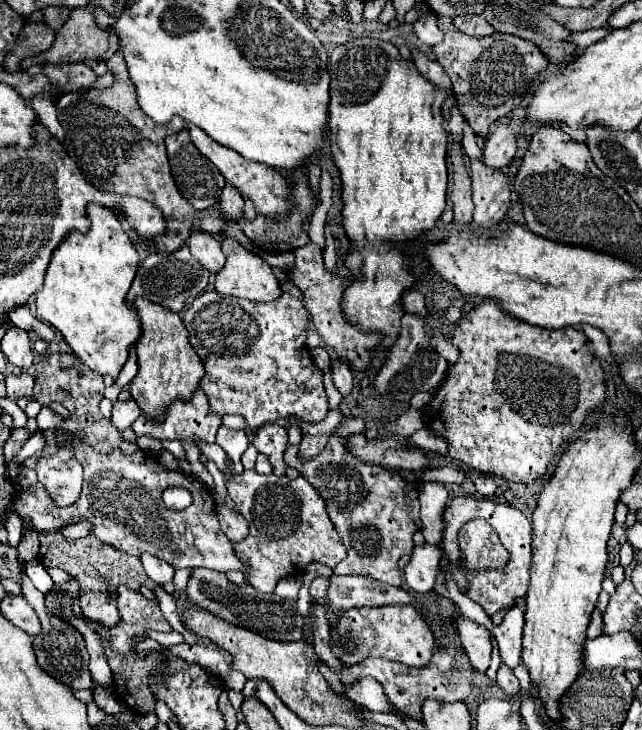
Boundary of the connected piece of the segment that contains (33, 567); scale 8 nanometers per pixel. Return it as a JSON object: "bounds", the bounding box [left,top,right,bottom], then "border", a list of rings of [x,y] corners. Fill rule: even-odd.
{"bounds":[25,560,53,594],"border":[[[37,560],[27,562],[27,564],[25,564],[25,572],[27,572],[27,576],[31,578],[31,582],[35,584],[35,588],[37,588],[39,592],[49,594],[49,592],[53,590],[53,580],[51,580],[49,572],[41,566],[41,562],[37,562]]]}

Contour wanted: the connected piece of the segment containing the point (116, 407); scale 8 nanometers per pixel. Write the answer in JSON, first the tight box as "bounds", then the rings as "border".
{"bounds":[111,400,141,430],"border":[[[117,400],[117,402],[113,404],[111,422],[117,426],[117,430],[129,428],[139,416],[141,416],[141,410],[139,410],[139,406],[137,406],[135,400],[127,400],[127,402]]]}

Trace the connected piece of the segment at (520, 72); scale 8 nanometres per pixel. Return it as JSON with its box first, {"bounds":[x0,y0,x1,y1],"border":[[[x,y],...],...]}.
{"bounds":[433,16,547,138],"border":[[[437,16],[437,24],[443,30],[445,38],[441,44],[433,46],[435,60],[443,66],[453,82],[453,94],[463,118],[477,136],[485,138],[489,126],[495,120],[507,116],[513,108],[517,108],[535,74],[547,68],[547,58],[537,50],[533,42],[511,34],[495,32],[487,38],[471,38],[461,34],[447,16]]]}

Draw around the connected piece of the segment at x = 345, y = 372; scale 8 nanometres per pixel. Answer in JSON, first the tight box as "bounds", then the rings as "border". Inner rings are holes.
{"bounds":[331,356,353,396],"border":[[[333,356],[331,358],[331,374],[333,374],[333,382],[339,388],[339,392],[343,396],[347,396],[351,392],[351,388],[353,388],[353,374],[351,374],[349,364],[343,358]]]}

